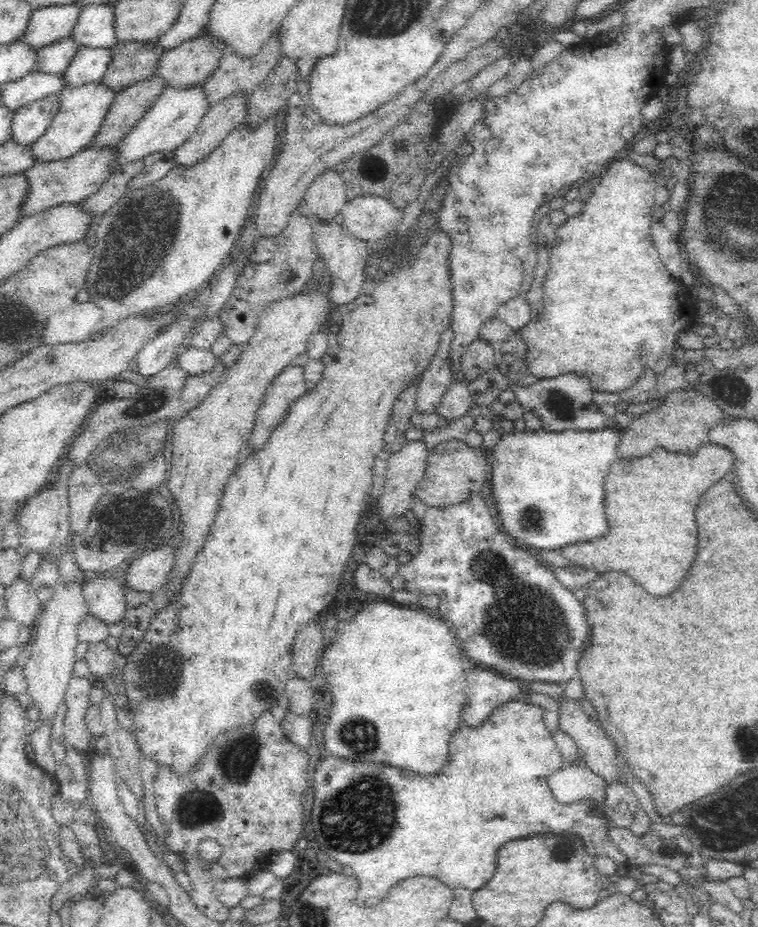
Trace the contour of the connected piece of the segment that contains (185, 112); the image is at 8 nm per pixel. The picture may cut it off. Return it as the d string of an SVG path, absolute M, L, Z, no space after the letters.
M196 81L188 85L170 85L136 124L136 128L119 143L122 151L119 163L142 159L152 151L166 152L182 146L198 130L211 105L210 97L204 89L204 81Z

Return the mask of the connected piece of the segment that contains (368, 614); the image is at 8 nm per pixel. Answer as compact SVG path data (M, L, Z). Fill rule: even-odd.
M374 602L366 604L346 626L340 636L332 640L332 644L326 648L324 656L320 655L320 665L323 668L326 680L328 682L328 691L330 692L330 717L325 720L324 738L322 751L326 755L340 756L345 760L370 760L370 762L388 762L398 768L410 768L416 770L418 774L436 774L442 764L448 760L448 740L452 738L454 730L458 728L462 708L466 702L465 669L468 664L464 664L462 670L462 656L458 652L458 644L452 638L450 630L446 624L437 615L429 611L422 611L414 606L396 606L396 604L384 604L384 602Z

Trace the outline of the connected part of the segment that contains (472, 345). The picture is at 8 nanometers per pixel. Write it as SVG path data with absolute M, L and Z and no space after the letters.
M478 336L468 343L461 354L463 374L468 382L472 381L479 374L486 372L486 369L495 366L498 359L493 343Z

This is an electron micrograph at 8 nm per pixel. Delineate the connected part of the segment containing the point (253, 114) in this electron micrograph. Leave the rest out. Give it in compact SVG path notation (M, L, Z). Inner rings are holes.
M288 55L283 56L276 67L252 90L245 118L251 125L259 125L270 113L283 111L288 98L298 90L298 62Z

